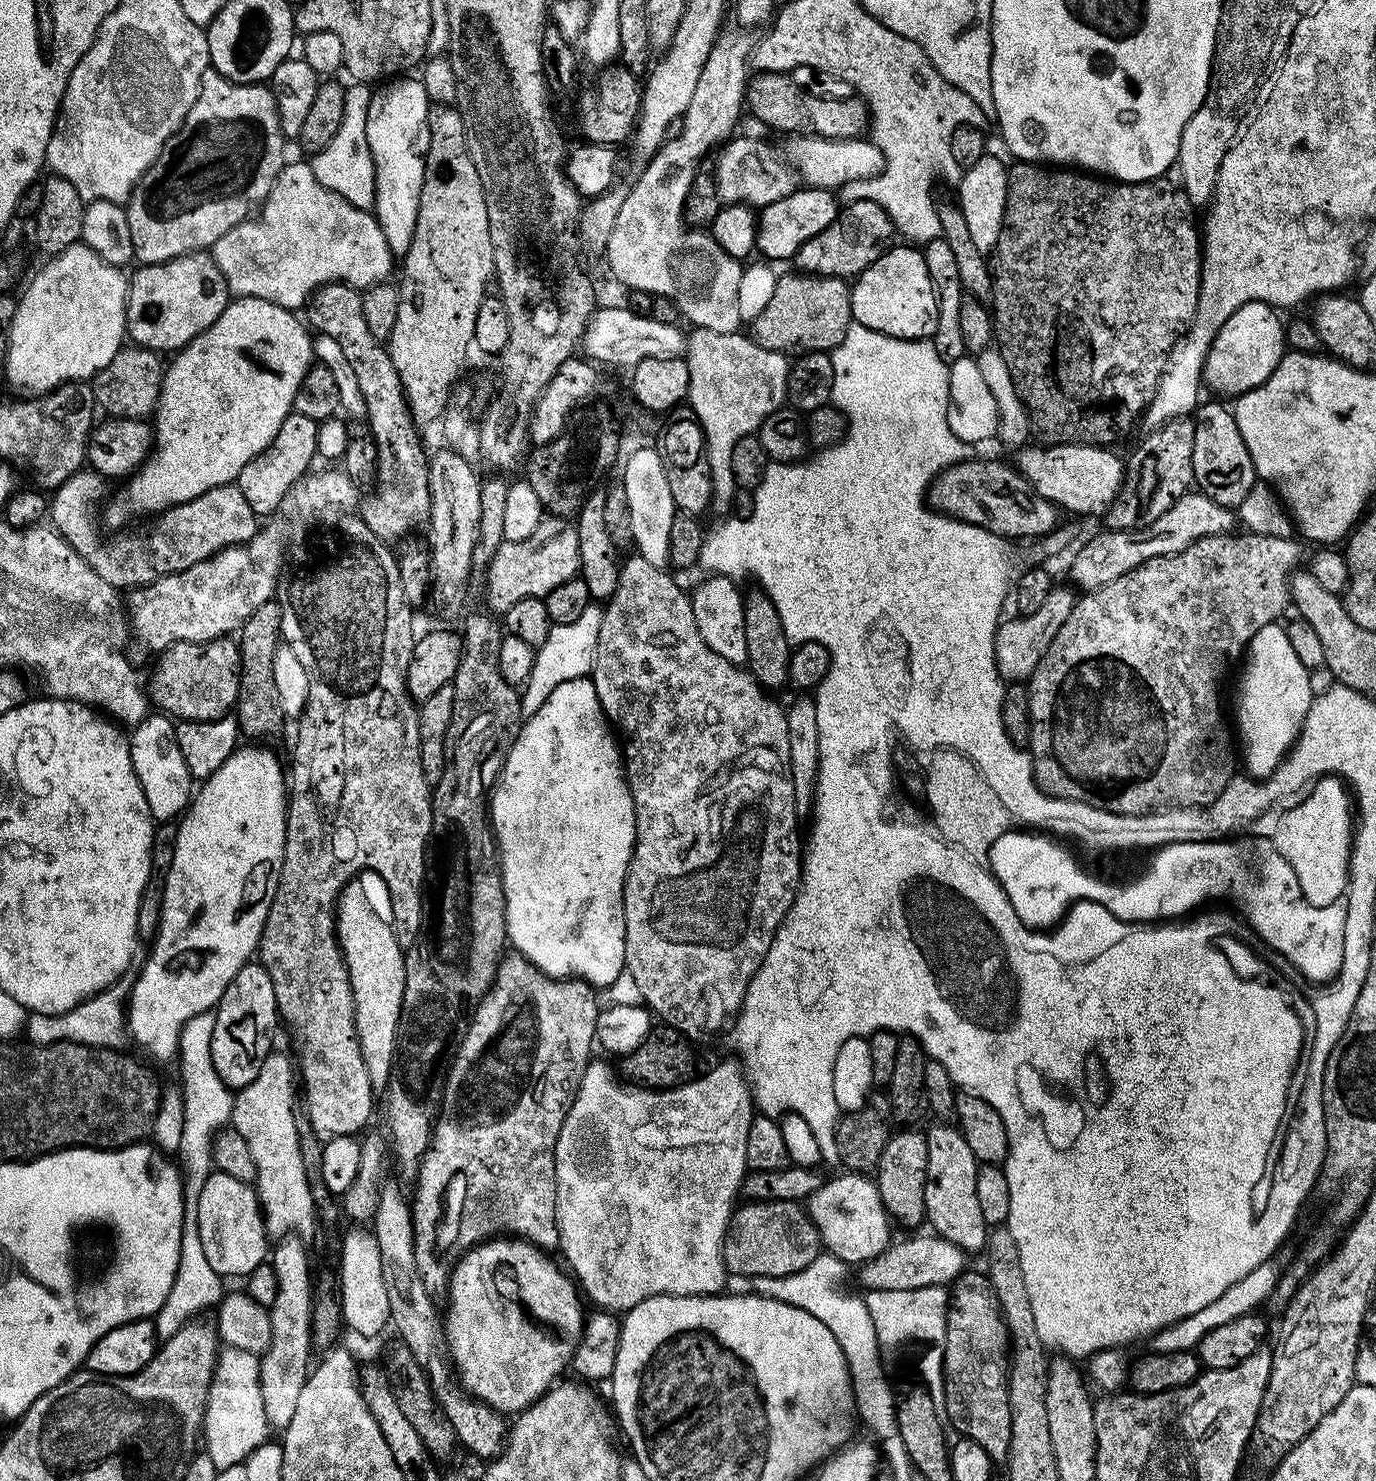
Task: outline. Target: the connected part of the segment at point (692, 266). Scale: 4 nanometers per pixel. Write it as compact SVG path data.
M684 228L684 258L675 256L672 259L673 268L680 268L678 264L684 260L684 310L679 315L693 327L732 334L744 324L738 309L738 288L745 267L741 261L728 255L709 231L702 230Z

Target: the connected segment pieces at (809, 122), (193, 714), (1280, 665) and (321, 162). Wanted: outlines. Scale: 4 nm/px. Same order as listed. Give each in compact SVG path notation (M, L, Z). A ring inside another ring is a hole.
M761 71L761 76L753 75L750 80L750 91L746 96L746 108L752 111L764 124L772 128L781 128L784 134L792 134L797 130L811 130L825 140L850 140L861 135L860 132L869 127L870 117L864 101L852 98L848 108L840 100L827 100L824 96L811 96L803 92L791 79L791 75Z
M233 637L202 643L177 641L160 652L155 662L146 686L155 709L186 722L220 720L235 707L241 680L241 656Z
M1279 623L1267 624L1258 630L1258 634L1254 634L1248 644L1244 673L1240 676L1240 693L1236 696L1234 728L1242 745L1243 763L1244 760L1248 763L1247 771L1252 774L1273 773L1288 755L1314 697L1308 668L1300 661L1291 638L1280 627ZM1267 708L1276 712L1276 716L1264 716Z
M362 98L360 102L351 101L346 112L334 138L322 151L313 153L308 163L322 186L346 198L356 208L371 211L376 201L376 171L366 142L365 116L368 113L368 100Z

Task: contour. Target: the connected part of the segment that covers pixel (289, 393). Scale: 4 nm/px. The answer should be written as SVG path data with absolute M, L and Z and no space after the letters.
M245 296L237 299L235 302L229 303L222 315L220 315L207 330L195 336L192 341L185 345L184 348L179 349L179 351L171 357L171 360L173 359L172 365L169 363L164 369L159 400L156 403L154 411L156 424L154 423L154 447L150 452L150 460L156 463L156 469L151 472L150 469L141 467L139 471L127 481L127 483L129 482L128 497L126 497L125 500L118 501L116 509L112 512L113 518L116 519L118 523L126 523L127 520L131 518L132 512L140 512L143 508L148 512L158 511L157 513L163 514L167 512L169 508L174 507L175 504L185 504L194 498L198 498L202 494L206 494L206 490L233 482L237 488L242 490L242 498L246 498L246 502L250 502L250 510L257 518L271 517L275 508L282 502L283 496L294 486L294 482L297 479L294 470L296 466L300 465L303 460L307 458L307 448L310 448L309 443L308 446L304 442L298 444L294 442L290 443L292 438L287 434L288 427L290 427L291 424L301 423L302 417L294 411L292 403L294 402L296 391L298 390L302 378L308 373L308 369L311 368L314 363L313 339L304 333L305 325L303 323L301 323L302 325L298 324L293 318L295 317L280 305L271 304L257 297Z

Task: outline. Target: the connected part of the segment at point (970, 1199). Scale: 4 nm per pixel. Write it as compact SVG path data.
M955 1127L940 1128L928 1135L928 1177L924 1211L931 1231L943 1240L958 1245L972 1254L988 1243L990 1224L984 1221L984 1208L980 1205L980 1192L976 1189L976 1155L966 1146L966 1138Z

